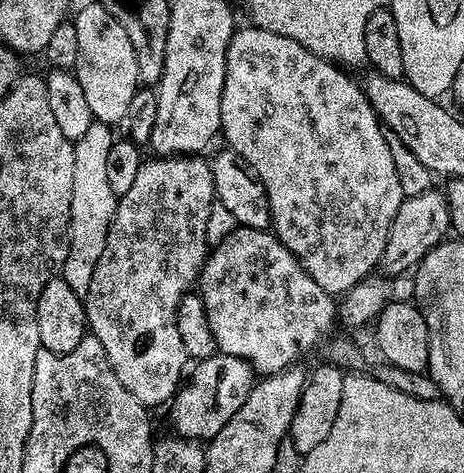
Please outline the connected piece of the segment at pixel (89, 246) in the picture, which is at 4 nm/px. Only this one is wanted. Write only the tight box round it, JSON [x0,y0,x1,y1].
[61,124,119,299]

